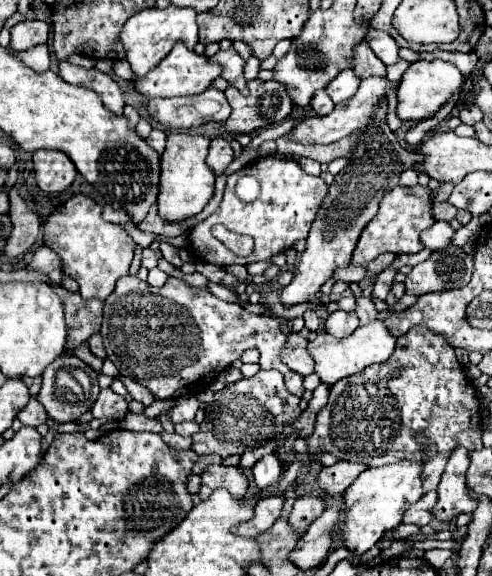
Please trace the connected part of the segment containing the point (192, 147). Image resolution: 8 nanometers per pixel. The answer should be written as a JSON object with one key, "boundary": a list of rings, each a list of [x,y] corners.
{"boundary":[[[172,131],[166,141],[166,151],[160,159],[160,193],[158,215],[168,223],[180,223],[198,215],[214,193],[214,173],[206,165],[210,139]]]}

